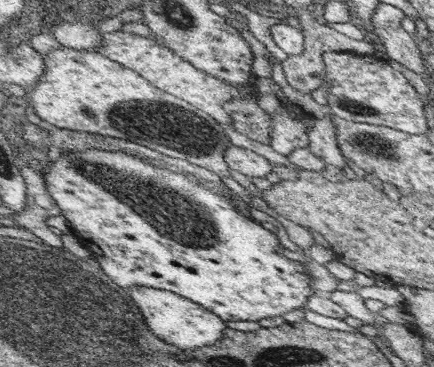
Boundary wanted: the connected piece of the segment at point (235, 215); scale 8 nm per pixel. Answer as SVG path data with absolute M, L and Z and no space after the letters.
M92 147L80 151L64 151L56 162L49 161L48 169L46 168L43 176L46 179L45 184L47 185L48 192L50 192L50 196L54 198L56 205L60 208L61 215L64 215L70 222L72 230L76 231L82 239L88 239L88 241L96 243L102 249L102 253L93 254L92 257L101 265L102 271L114 283L117 283L123 288L154 287L154 289L162 289L176 293L210 310L211 313L214 313L214 315L224 322L259 322L261 319L281 317L289 311L292 311L292 309L304 309L306 300L314 294L311 289L312 278L304 263L288 259L277 252L278 248L282 245L276 234L260 225L258 221L247 214L247 211L241 205L235 204L232 200L226 201L226 197L220 197L218 193L212 193L210 189L202 188L192 175L186 175L186 173L180 174L179 172L166 170L162 167L158 168L157 166L150 165L150 163L144 161L142 157L138 157L138 155L130 155L117 149L116 151L104 151L104 149Z

